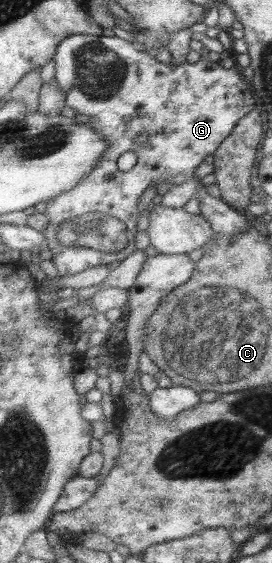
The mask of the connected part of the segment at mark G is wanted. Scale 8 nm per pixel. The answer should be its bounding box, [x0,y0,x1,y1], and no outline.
[42,35,256,276]

